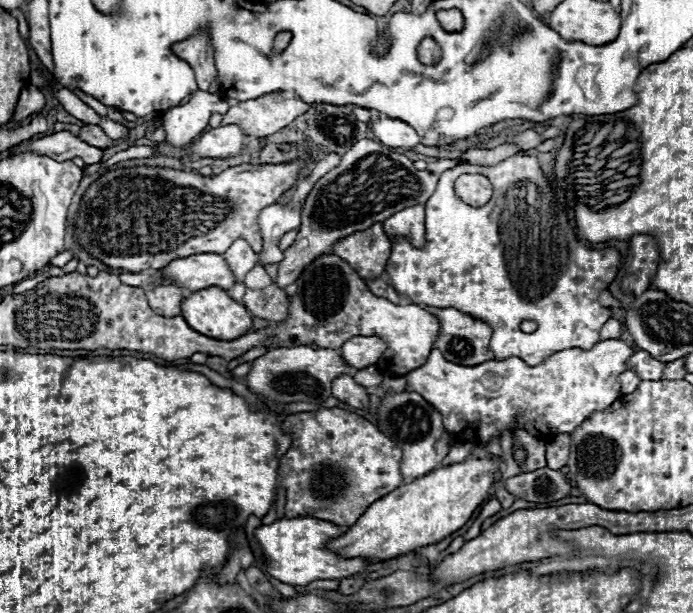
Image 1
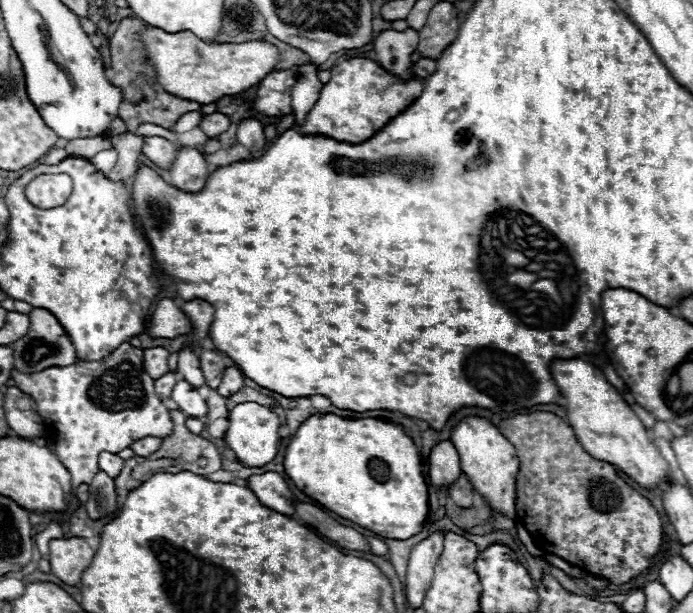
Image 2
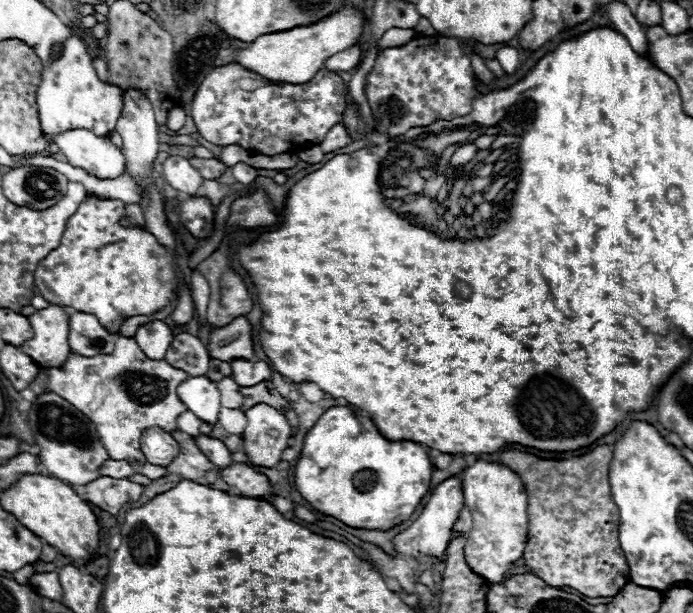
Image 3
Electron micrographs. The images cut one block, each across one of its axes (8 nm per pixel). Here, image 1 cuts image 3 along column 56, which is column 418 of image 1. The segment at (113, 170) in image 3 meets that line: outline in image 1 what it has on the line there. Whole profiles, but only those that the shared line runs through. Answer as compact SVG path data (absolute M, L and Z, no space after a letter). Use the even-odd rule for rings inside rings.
M380 118L374 126L372 132L378 136L378 140L386 146L392 148L406 148L414 150L420 144L420 136L414 132L412 126L404 124L402 120L392 120L392 118Z

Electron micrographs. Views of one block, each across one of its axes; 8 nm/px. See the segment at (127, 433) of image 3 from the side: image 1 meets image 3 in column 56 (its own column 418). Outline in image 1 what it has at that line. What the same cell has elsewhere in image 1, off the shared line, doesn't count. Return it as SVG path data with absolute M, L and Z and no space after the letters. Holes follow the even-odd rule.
M600 340L588 350L568 348L568 350L554 352L552 356L548 356L536 366L526 364L524 360L516 356L508 360L498 360L498 362L490 360L478 366L458 366L444 360L444 356L438 350L432 350L428 360L420 368L404 376L406 378L404 392L416 392L424 400L428 400L428 404L432 404L442 414L446 432L462 442L472 444L470 456L476 456L476 452L484 456L492 456L490 452L484 450L484 446L490 440L500 438L508 430L510 432L526 430L538 440L550 440L552 436L558 436L558 434L570 434L572 428L584 422L592 412L600 408L608 408L608 404L614 404L618 400L618 390L620 390L618 376L624 370L628 370L626 364L632 354L634 354L634 348L622 340Z

